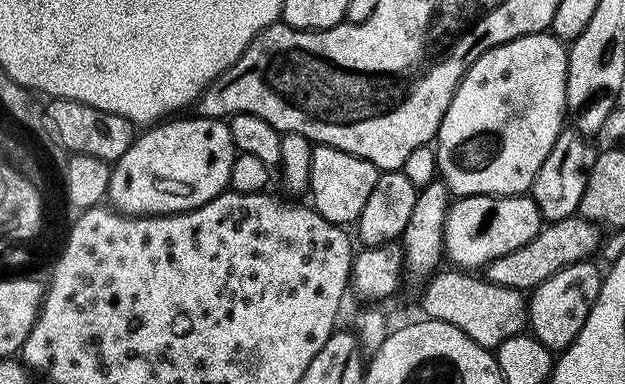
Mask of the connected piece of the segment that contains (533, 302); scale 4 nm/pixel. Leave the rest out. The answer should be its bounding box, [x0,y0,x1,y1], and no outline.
[528,261,602,353]

